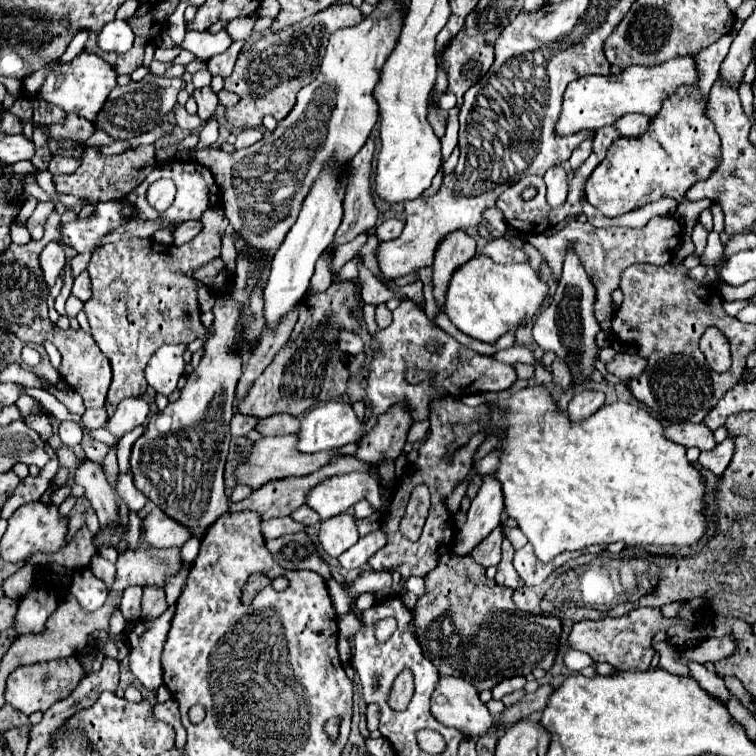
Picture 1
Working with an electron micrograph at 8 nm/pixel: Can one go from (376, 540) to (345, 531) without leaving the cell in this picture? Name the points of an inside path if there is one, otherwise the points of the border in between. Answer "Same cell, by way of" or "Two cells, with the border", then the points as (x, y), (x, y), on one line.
Two cells, with the border (336, 561), (344, 552), (348, 551), (348, 548), (351, 548), (354, 544), (356, 544), (356, 542), (361, 537)

